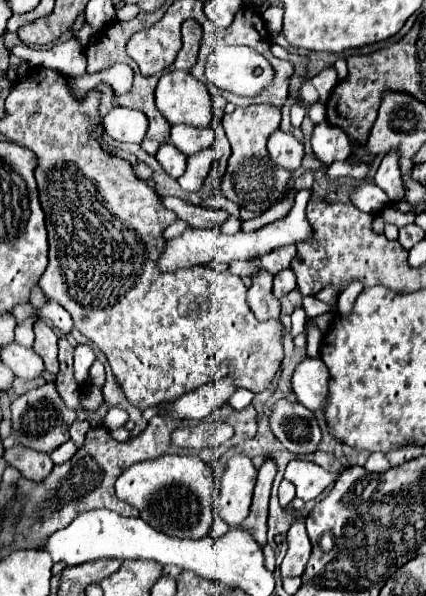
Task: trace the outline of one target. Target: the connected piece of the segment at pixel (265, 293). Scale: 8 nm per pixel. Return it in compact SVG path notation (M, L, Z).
M258 271L252 275L252 285L248 287L246 301L258 321L280 319L280 303L272 295L272 275Z

